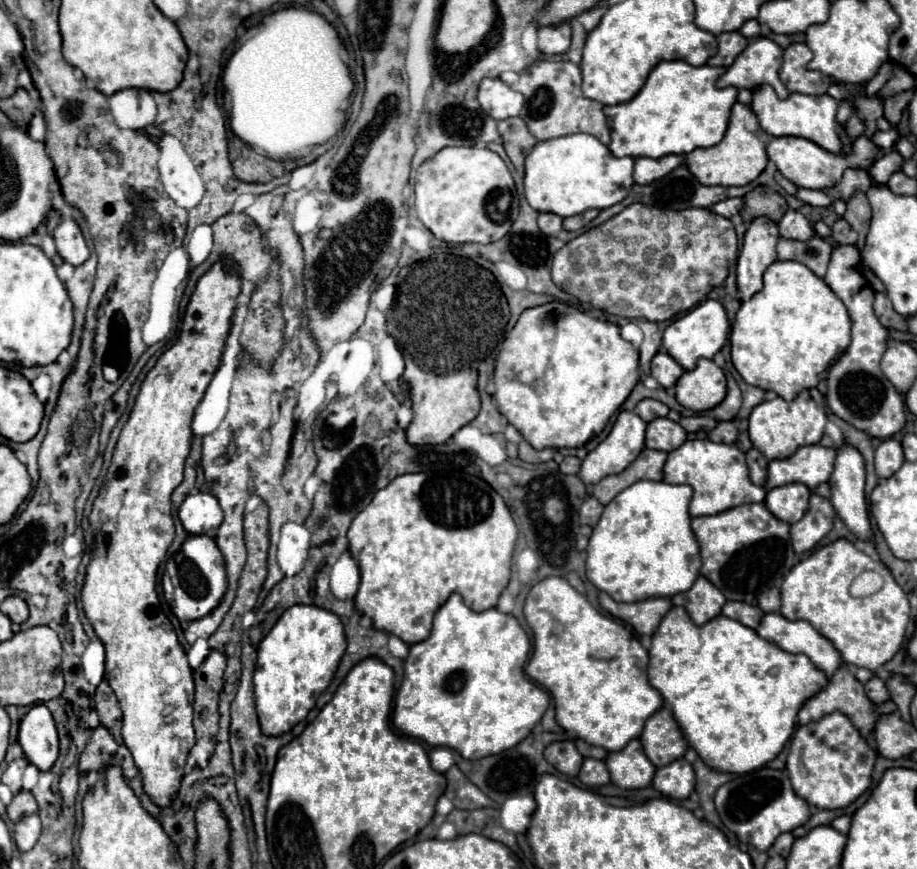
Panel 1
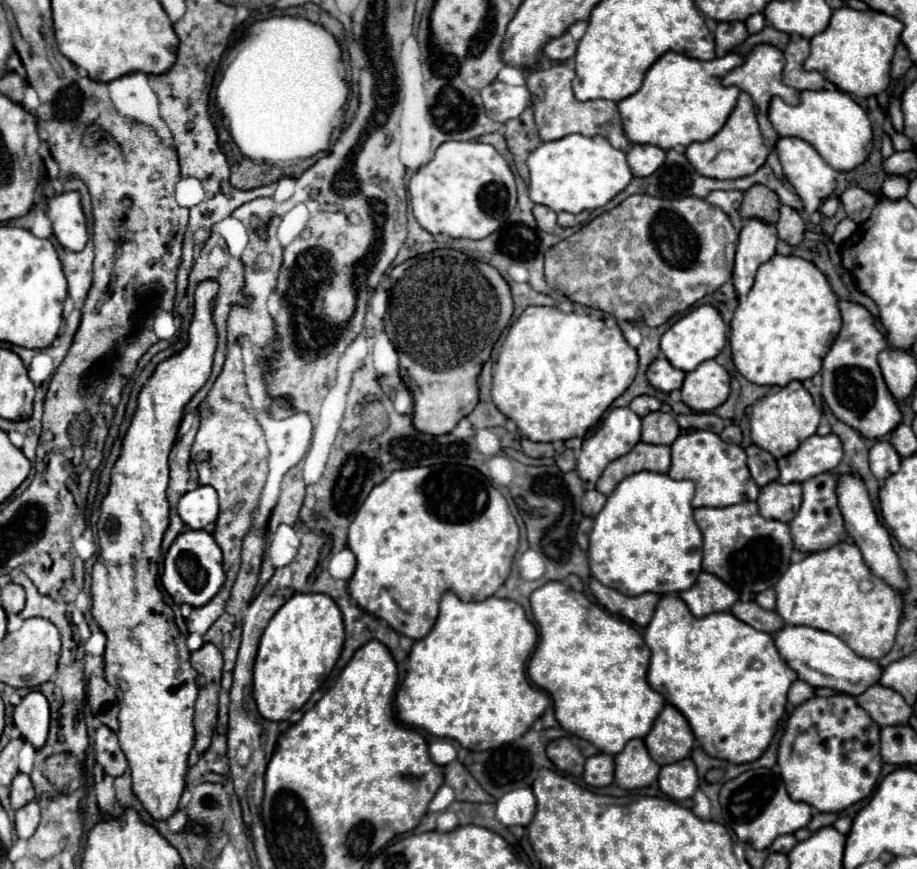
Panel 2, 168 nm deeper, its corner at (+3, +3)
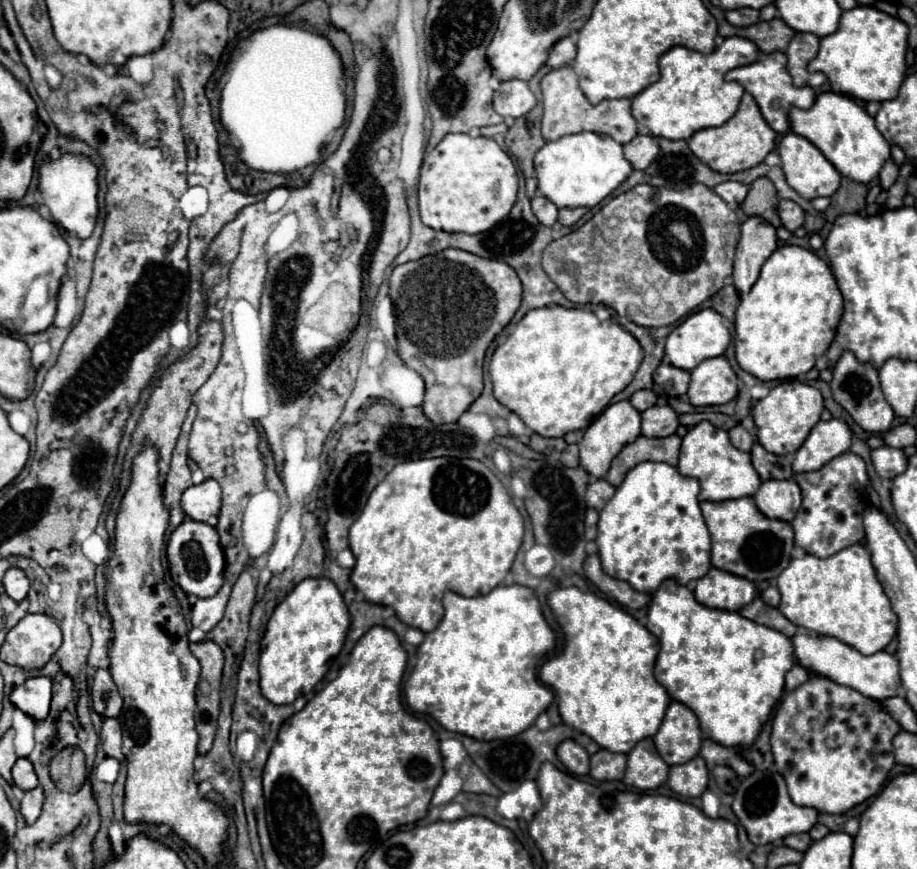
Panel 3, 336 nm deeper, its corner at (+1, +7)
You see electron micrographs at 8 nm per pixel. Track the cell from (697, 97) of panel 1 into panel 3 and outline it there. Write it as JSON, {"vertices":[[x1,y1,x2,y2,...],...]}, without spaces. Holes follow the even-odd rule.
{"vertices":[[727,37,721,47,717,47,713,53,707,53,707,55,687,47,673,47,659,61,659,69,661,69,659,81,633,97,633,117,643,127,647,127,653,137,665,137,665,139,689,139,699,129,719,127,725,121,729,121,729,117,733,117,733,113,739,107,741,95,745,91,743,87,739,87,739,83,725,83,725,73,735,67,749,65,759,57,761,57,761,51,757,49,757,45,753,45,753,41,745,37]]}

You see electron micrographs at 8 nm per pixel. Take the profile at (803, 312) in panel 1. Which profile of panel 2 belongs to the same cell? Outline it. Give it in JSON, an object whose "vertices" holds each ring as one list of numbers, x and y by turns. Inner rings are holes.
{"vertices":[[775,255,759,267,753,289,739,301,729,324,728,342,737,371,755,385,785,387,793,379,805,381,821,371,823,357,841,329,841,313,837,307,837,295,825,275,811,261,793,255]]}

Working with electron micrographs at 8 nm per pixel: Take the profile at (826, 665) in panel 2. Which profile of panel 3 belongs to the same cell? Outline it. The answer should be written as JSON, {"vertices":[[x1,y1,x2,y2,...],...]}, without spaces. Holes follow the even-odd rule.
{"vertices":[[797,633,793,637,793,647,795,647,795,659,799,665,807,667,817,675,823,675,841,685,847,685,863,693,865,697,871,697,875,701,885,701,889,697,899,695,899,661,885,651,879,651,875,655,863,655,839,639,817,637,809,633]]}

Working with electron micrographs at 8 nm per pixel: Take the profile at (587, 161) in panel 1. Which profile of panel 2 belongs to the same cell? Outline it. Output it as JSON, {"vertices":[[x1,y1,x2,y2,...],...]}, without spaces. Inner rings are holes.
{"vertices":[[579,133,567,135,557,141,541,143,527,159,529,167,529,197,533,203,545,205,555,213,581,213,585,209,603,207,631,181,631,169,621,149,609,145,607,139,595,135,585,137]]}

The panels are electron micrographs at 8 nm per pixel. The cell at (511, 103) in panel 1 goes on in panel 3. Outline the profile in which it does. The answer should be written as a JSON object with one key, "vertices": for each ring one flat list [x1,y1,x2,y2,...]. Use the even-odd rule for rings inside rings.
{"vertices":[[511,79,501,83,501,89,493,95,493,107,499,115,507,117,523,117,537,105,535,95,527,87,525,81,521,79]]}

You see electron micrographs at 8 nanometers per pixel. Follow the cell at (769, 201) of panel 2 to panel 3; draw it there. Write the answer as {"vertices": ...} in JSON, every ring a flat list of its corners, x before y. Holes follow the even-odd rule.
{"vertices":[[759,177,751,183,751,189,749,189,745,201,741,203,741,209,747,215,761,217,761,219,769,221,773,227,779,227,781,221,777,215,777,205,779,205,779,197,777,197,773,183,767,177]]}

